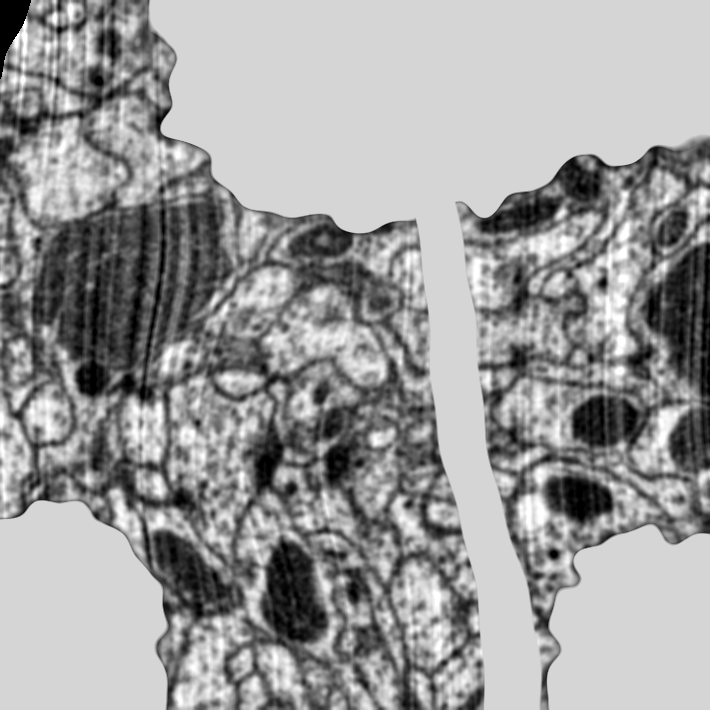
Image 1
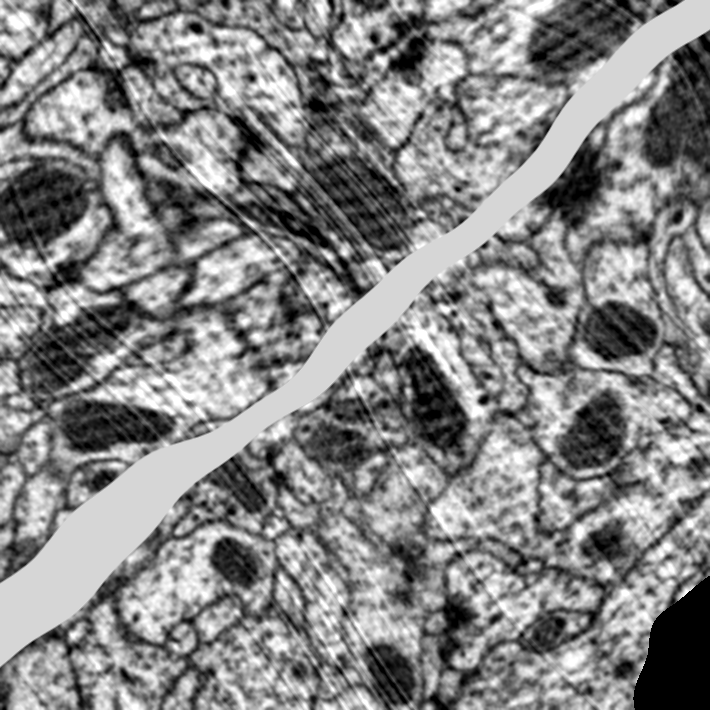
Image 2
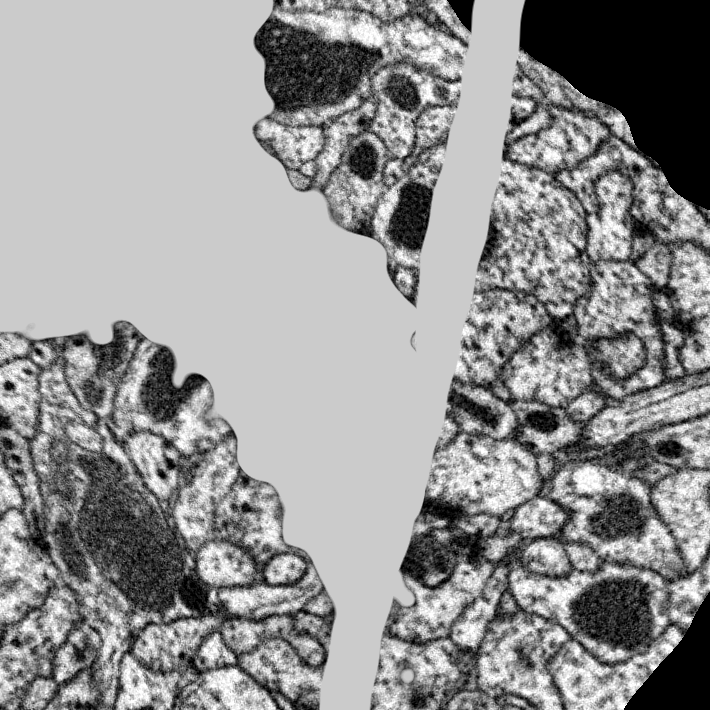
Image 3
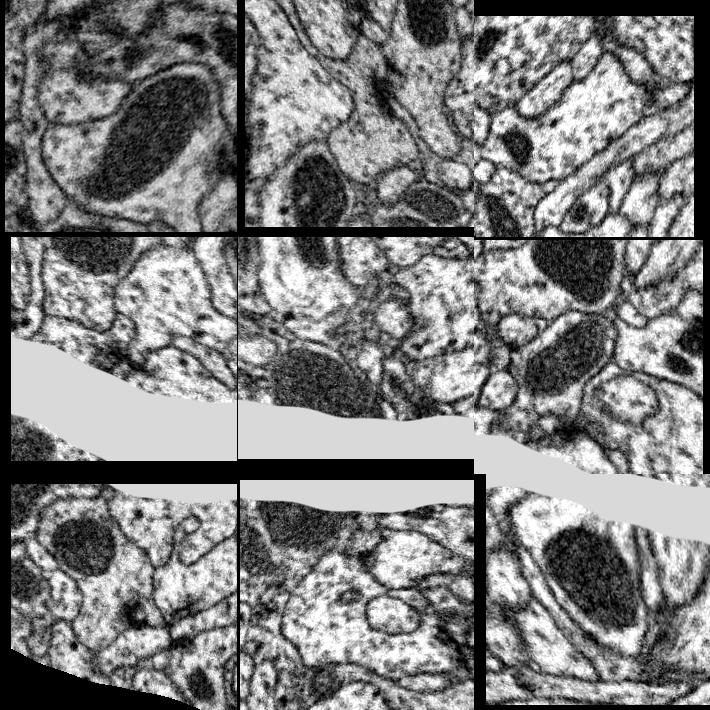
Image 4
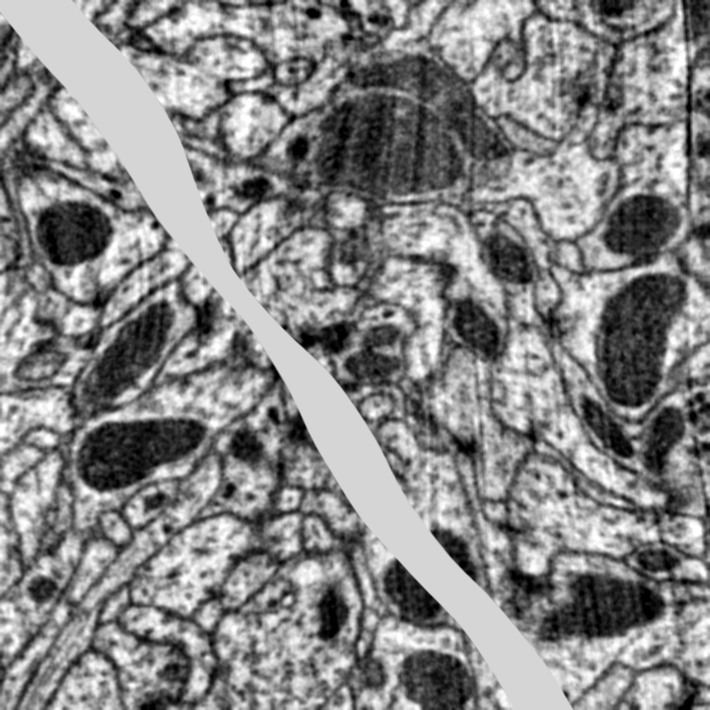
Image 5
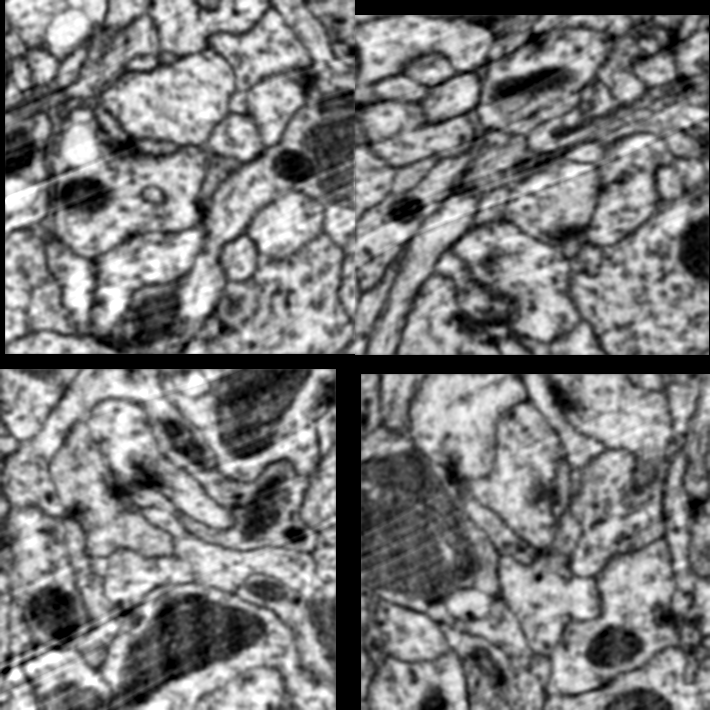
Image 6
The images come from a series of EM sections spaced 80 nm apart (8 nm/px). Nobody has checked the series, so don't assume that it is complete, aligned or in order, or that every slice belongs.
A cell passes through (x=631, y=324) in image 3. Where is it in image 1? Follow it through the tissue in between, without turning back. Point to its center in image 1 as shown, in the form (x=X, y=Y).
(x=463, y=679)

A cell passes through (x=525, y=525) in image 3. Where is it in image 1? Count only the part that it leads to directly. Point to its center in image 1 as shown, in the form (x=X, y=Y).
(x=276, y=661)

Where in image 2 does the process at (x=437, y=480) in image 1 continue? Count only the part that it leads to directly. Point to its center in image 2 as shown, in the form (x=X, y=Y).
(x=288, y=593)

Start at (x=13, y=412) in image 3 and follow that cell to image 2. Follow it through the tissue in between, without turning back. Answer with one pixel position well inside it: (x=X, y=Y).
(x=535, y=306)

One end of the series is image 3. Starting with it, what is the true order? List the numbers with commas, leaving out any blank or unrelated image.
3, 6, 1, 5, 4, 2

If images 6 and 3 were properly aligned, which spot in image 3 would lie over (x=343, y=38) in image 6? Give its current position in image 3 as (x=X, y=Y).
(x=89, y=655)

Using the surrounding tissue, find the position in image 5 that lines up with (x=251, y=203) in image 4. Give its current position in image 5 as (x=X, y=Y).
(x=520, y=300)

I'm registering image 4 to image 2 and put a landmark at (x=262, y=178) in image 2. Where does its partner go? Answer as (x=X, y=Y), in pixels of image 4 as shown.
(x=382, y=529)

